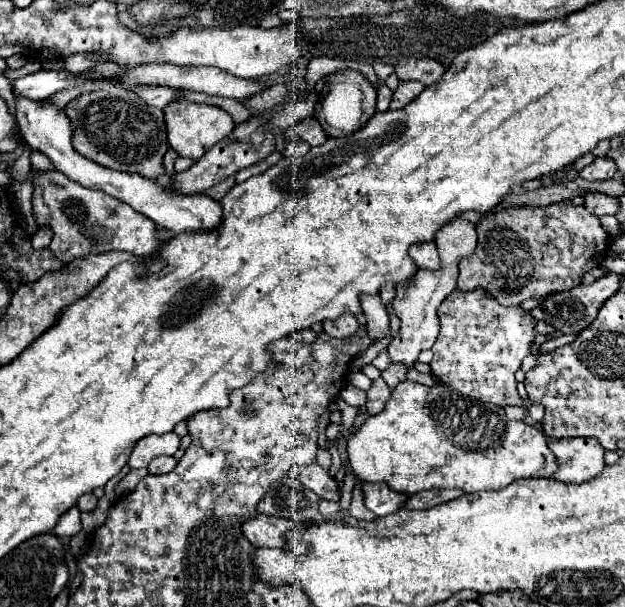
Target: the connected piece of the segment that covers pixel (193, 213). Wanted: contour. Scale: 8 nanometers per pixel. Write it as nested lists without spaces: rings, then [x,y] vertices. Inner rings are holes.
[[[17,98],[17,124],[21,138],[33,146],[35,150],[43,152],[59,172],[67,174],[71,180],[79,182],[81,186],[103,190],[109,196],[129,204],[133,210],[145,214],[151,218],[159,228],[169,228],[171,232],[197,232],[197,230],[211,230],[219,226],[221,222],[221,206],[213,198],[205,194],[179,194],[171,190],[169,184],[161,184],[159,180],[143,178],[141,174],[129,174],[119,170],[109,170],[105,166],[97,166],[95,162],[83,158],[77,154],[71,146],[71,126],[69,118],[65,118],[63,110],[59,110],[53,104],[41,104],[41,102],[29,102],[27,98]]]

